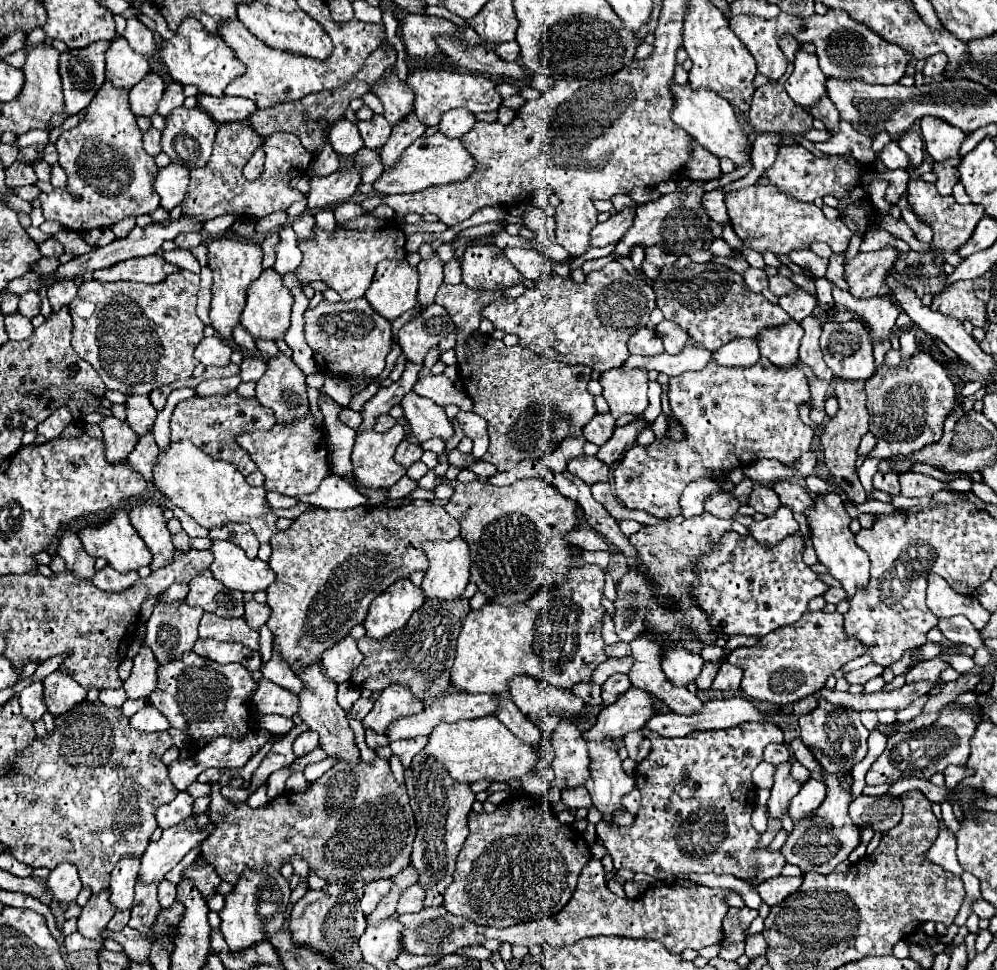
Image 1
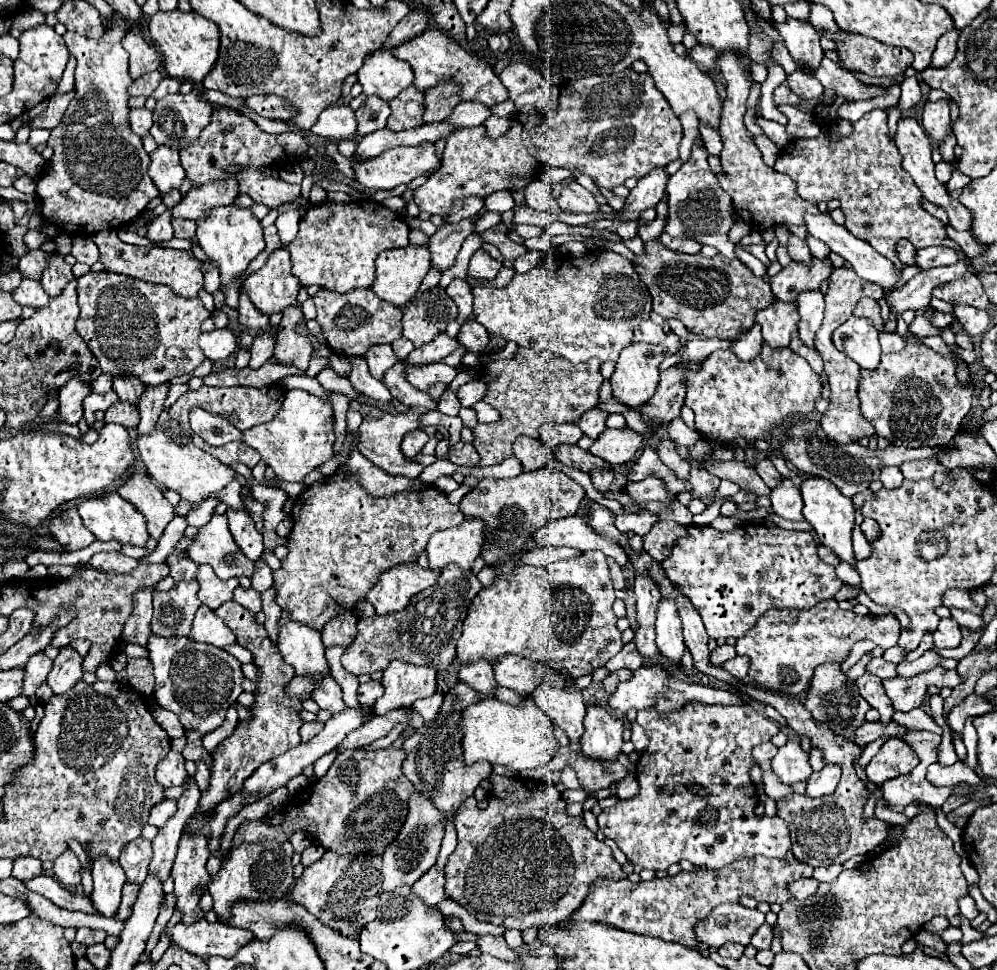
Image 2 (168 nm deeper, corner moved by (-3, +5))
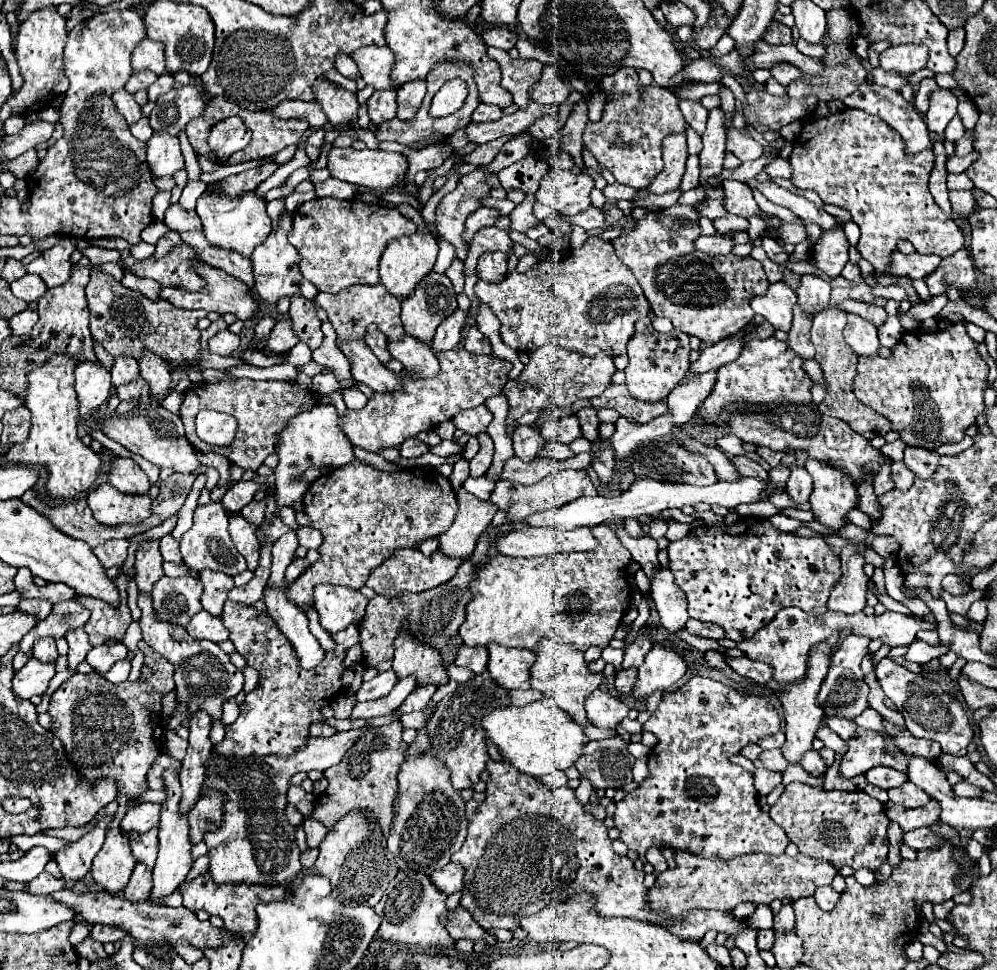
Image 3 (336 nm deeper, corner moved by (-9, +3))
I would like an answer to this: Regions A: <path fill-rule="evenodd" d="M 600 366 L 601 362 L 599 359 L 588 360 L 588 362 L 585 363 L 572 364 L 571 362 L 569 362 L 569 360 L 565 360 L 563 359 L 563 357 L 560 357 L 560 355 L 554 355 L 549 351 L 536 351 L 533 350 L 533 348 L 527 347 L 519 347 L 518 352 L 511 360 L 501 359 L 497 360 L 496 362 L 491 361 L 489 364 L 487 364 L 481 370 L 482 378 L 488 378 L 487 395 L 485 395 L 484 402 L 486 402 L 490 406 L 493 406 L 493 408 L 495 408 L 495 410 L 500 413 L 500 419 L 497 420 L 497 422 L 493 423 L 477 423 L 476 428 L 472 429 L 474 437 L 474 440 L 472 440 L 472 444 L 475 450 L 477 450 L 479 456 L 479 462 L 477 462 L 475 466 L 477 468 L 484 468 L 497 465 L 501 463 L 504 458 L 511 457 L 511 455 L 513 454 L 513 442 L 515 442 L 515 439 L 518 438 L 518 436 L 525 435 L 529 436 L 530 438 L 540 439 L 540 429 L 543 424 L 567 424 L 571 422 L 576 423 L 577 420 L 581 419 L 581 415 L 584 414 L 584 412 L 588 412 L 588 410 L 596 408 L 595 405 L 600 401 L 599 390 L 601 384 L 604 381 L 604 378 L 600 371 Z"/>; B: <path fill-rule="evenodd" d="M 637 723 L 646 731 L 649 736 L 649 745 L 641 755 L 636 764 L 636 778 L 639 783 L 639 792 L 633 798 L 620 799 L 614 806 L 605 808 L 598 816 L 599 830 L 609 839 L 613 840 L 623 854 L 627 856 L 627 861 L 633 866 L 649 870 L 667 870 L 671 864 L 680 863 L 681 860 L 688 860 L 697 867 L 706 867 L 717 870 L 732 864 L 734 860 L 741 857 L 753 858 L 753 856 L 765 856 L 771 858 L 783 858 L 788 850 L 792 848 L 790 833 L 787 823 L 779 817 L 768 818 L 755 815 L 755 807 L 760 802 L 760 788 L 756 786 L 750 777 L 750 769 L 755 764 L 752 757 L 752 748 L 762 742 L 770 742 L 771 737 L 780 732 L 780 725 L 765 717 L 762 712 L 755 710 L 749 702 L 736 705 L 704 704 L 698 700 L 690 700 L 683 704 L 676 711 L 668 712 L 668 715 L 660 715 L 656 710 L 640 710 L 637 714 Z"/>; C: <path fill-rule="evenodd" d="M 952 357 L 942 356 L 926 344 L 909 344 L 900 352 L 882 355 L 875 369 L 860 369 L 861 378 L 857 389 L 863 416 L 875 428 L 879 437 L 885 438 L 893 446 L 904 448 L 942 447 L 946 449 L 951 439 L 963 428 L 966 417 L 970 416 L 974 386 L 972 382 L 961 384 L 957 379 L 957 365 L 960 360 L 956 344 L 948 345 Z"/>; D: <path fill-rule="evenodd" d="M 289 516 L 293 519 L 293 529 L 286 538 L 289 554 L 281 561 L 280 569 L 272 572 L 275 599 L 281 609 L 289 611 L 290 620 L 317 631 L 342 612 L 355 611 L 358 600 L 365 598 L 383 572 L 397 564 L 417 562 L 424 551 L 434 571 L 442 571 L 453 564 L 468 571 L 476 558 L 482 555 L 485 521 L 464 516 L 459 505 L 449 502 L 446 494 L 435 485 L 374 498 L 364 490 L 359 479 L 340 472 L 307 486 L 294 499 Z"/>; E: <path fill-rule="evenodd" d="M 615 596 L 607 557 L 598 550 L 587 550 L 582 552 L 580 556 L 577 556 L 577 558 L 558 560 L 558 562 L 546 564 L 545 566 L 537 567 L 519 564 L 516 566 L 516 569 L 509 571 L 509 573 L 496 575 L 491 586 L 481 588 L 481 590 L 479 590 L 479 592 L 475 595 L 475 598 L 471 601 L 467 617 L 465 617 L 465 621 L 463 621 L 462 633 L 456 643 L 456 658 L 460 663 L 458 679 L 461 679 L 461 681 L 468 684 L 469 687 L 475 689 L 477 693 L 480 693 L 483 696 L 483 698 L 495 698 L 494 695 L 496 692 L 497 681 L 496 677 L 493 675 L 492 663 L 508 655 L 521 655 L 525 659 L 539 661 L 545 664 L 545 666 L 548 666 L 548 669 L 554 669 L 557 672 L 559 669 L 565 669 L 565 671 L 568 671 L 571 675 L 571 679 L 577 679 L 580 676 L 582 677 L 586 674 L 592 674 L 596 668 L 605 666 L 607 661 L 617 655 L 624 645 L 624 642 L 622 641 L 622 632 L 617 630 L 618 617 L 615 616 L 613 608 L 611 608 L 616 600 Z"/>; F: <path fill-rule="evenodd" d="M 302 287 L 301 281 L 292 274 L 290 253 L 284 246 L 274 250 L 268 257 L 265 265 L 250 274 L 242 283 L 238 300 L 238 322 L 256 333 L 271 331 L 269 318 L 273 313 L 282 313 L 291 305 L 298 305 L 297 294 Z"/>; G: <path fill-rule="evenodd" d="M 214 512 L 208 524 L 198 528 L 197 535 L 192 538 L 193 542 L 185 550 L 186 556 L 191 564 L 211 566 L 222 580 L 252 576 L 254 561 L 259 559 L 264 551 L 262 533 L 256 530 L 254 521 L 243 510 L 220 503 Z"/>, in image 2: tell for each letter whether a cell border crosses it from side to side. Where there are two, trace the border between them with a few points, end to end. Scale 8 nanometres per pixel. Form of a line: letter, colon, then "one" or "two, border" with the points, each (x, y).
A: one
B: one
C: one
D: two, border (466, 517), (458, 524), (435, 531), (428, 539), (425, 547), (426, 550)
E: two, border (460, 663), (472, 662), (480, 658), (487, 659), (491, 663)
F: two, border (243, 286), (253, 305), (264, 314), (270, 316)
G: two, border (215, 513), (220, 513), (224, 517), (234, 543), (253, 561)

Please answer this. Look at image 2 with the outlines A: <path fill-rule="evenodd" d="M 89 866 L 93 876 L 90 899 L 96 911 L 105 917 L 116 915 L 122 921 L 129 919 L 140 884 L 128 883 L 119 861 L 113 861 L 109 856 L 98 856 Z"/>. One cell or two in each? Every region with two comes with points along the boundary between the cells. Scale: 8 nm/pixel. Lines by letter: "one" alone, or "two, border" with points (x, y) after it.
A: two, border (127, 883), (121, 888), (121, 898), (115, 912), (116, 914)

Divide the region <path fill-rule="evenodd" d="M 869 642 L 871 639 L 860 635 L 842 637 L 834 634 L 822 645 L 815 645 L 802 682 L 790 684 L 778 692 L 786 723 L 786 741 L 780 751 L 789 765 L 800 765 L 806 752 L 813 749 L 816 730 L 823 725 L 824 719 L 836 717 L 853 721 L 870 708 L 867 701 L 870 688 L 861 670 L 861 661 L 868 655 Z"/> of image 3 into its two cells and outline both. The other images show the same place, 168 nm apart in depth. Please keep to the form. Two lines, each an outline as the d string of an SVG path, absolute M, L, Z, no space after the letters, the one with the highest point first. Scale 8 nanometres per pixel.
M836 633L828 641L822 643L822 645L815 645L813 653L810 655L810 662L807 665L805 678L803 678L802 682L781 688L777 694L785 712L784 720L786 723L786 729L784 731L786 741L780 751L783 753L789 765L800 765L806 752L813 749L812 744L816 730L824 723L823 710L819 708L816 698L820 692L824 675L827 673L828 663L830 663L832 653L834 653L837 645L839 645L841 638L842 636Z
M844 635L832 653L828 670L824 675L823 683L820 686L820 692L816 702L823 710L824 719L845 718L853 721L869 707L867 697L870 691L867 682L865 682L864 672L861 670L861 661L868 655L868 644L871 639L860 635Z

